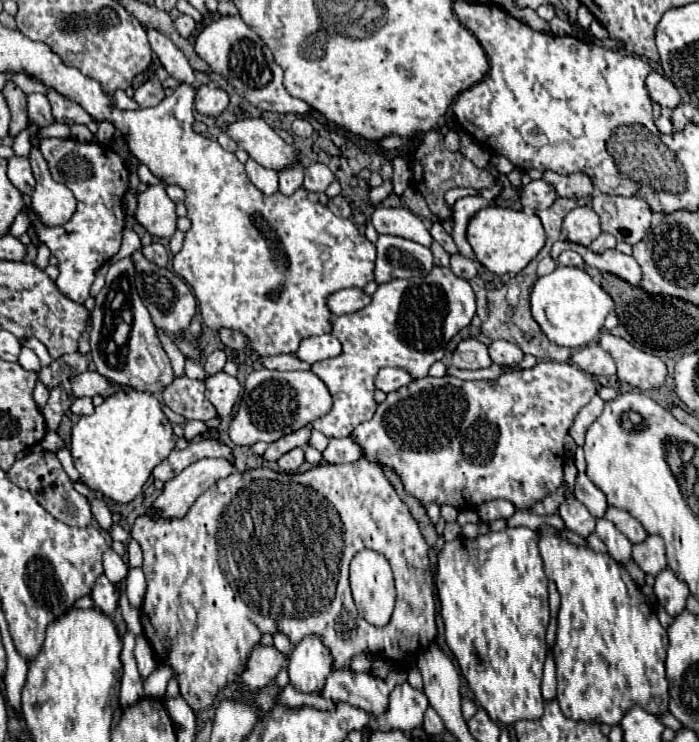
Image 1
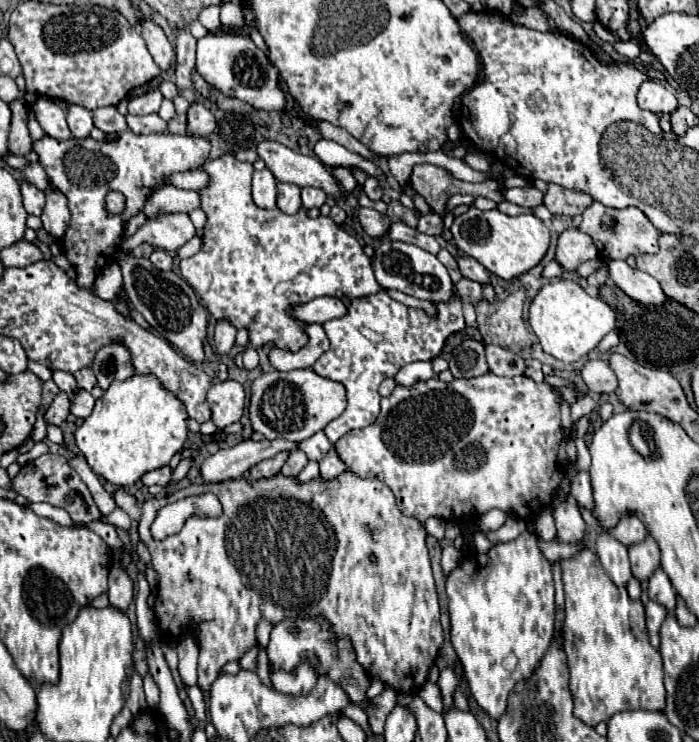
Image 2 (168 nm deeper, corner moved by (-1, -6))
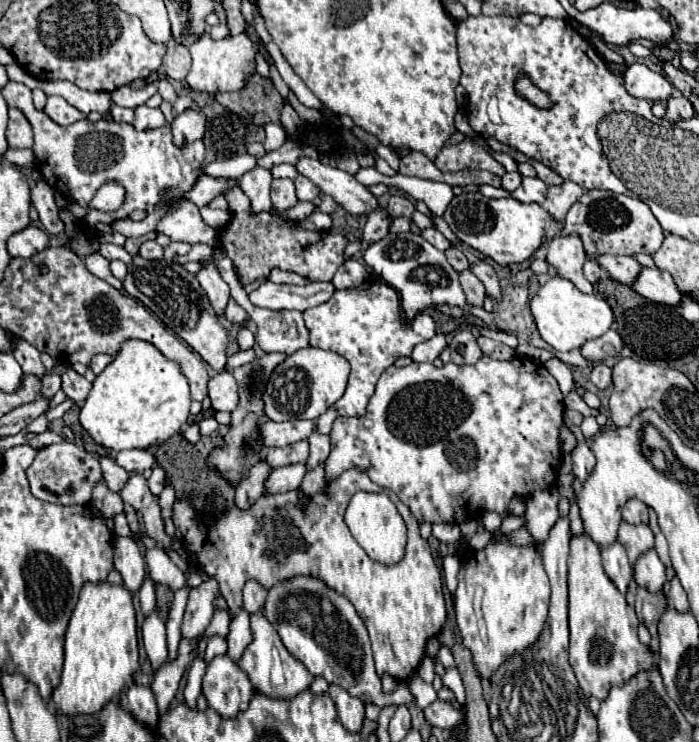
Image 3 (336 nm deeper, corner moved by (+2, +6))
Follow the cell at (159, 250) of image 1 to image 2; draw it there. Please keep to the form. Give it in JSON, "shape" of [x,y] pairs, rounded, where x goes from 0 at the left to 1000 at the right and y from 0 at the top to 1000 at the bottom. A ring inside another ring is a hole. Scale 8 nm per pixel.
{"shape":[[[222,334],[213,350],[216,350],[219,358],[227,361],[227,364],[245,364],[245,358],[247,358],[247,348],[242,345],[242,340],[236,340],[236,337],[230,337],[230,334]]]}

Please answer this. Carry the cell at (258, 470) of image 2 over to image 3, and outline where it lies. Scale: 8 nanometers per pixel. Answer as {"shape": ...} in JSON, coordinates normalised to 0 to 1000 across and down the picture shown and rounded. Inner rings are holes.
{"shape":[[[375,620],[372,625],[361,631],[355,644],[343,650],[343,655],[338,658],[338,671],[335,671],[335,679],[340,682],[340,687],[355,687],[378,666],[378,647],[383,644],[383,639],[386,639],[386,631]]]}

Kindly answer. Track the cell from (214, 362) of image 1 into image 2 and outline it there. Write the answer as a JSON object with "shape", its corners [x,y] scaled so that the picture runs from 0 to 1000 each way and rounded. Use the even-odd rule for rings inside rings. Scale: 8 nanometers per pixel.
{"shape":[[[319,431],[310,434],[310,439],[308,439],[308,453],[305,453],[308,477],[310,477],[310,480],[328,477],[328,472],[330,472],[333,464],[336,464],[336,450],[339,450],[339,445],[330,442],[330,437],[319,437]]]}

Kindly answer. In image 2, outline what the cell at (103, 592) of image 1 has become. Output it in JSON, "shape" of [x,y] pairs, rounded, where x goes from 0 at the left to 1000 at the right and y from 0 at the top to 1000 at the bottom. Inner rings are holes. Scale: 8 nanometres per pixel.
{"shape":[[[165,760],[156,771],[153,803],[156,803],[156,814],[173,825],[179,825],[185,811],[190,809],[190,784],[173,760]]]}

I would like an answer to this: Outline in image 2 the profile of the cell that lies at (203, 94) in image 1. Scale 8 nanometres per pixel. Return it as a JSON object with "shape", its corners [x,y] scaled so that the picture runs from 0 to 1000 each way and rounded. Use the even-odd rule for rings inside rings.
{"shape":[[[276,137],[268,148],[268,170],[270,178],[276,183],[299,183],[308,175],[308,156],[305,151],[288,140],[288,137]]]}

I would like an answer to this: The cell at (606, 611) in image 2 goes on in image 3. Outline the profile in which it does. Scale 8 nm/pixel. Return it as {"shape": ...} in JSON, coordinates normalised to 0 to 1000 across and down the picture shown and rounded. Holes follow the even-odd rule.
{"shape":[[[844,722],[818,725],[813,749],[813,806],[815,806],[815,898],[835,930],[835,938],[864,943],[876,922],[893,922],[910,906],[941,895],[941,884],[913,863],[913,836],[907,818],[884,798],[867,776],[858,755],[858,739]]]}

